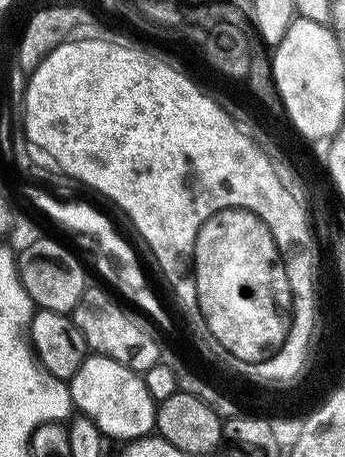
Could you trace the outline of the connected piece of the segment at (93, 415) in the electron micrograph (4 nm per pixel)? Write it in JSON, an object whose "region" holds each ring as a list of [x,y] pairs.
{"region":[[[89,353],[70,379],[72,405],[83,417],[89,418],[100,433],[112,438],[131,440],[151,435],[156,428],[157,403],[146,392],[143,377],[135,370],[118,364],[101,354]]]}

